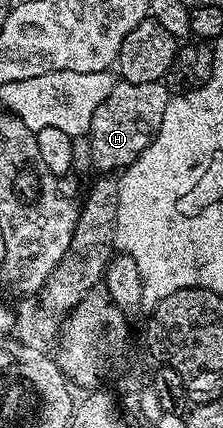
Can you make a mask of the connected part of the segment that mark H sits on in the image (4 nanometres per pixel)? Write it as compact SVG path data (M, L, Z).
M118 81L110 89L110 97L98 105L90 136L93 143L93 168L95 167L128 167L147 147L162 125L162 113L170 92L163 82L159 83L126 83Z

